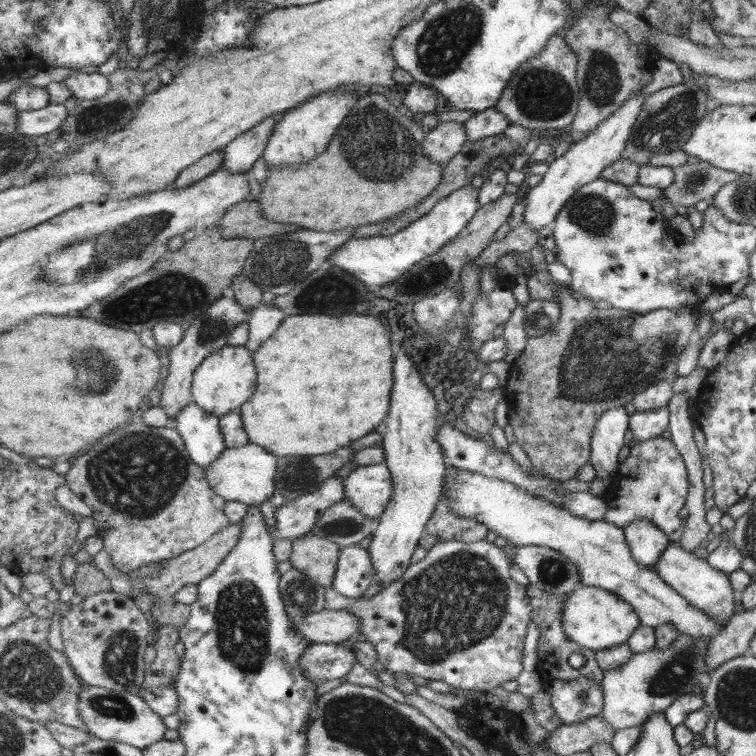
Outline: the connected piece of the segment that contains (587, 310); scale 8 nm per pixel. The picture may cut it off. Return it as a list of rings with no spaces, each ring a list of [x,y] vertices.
[[[563,284],[562,289],[556,294],[555,300],[561,305],[562,313],[559,322],[548,330],[543,336],[529,337],[524,353],[519,356],[515,362],[509,365],[509,373],[505,385],[505,400],[508,404],[508,423],[514,430],[514,436],[522,450],[529,456],[534,469],[547,476],[553,482],[575,479],[577,470],[590,459],[591,448],[590,438],[592,437],[595,422],[599,415],[613,408],[623,407],[625,403],[631,402],[639,391],[645,390],[648,386],[655,384],[659,379],[669,379],[676,370],[677,355],[683,349],[686,340],[694,331],[694,316],[698,310],[681,309],[672,311],[669,309],[651,310],[649,313],[637,314],[635,311],[621,310],[613,307],[606,309],[597,309],[593,302],[583,298],[569,287],[569,284]]]

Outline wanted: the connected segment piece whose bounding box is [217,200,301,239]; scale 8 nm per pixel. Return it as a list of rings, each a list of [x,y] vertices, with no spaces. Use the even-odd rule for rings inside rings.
[[[241,201],[217,224],[225,238],[262,239],[275,234],[285,234],[301,229],[301,227],[288,225],[283,222],[269,220],[261,209],[261,202]]]

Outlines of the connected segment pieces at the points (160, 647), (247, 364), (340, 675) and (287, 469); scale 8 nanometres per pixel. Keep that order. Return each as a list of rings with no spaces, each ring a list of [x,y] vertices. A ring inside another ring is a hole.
[[[171,625],[158,626],[155,630],[158,639],[153,645],[157,655],[146,671],[141,696],[155,712],[169,716],[176,714],[180,701],[174,684],[182,663],[182,657],[175,652],[180,630]]]
[[[227,344],[222,349],[210,354],[194,374],[193,402],[197,403],[199,407],[202,407],[209,414],[223,418],[225,414],[231,414],[231,412],[241,410],[246,405],[246,402],[254,396],[257,389],[258,369],[255,366],[253,353],[246,346]]]
[[[315,643],[302,654],[299,661],[303,674],[311,682],[323,684],[327,680],[342,680],[358,661],[354,648],[340,644]]]
[[[349,446],[331,454],[279,457],[275,476],[276,494],[282,495],[286,501],[313,494],[337,470],[353,461],[355,454]]]

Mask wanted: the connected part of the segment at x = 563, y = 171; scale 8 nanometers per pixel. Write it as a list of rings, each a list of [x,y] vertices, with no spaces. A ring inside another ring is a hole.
[[[636,90],[629,97],[629,100],[626,100],[615,112],[612,112],[611,116],[602,120],[597,128],[587,132],[583,139],[571,144],[564,155],[555,158],[549,164],[541,184],[532,187],[528,192],[524,222],[530,224],[535,230],[543,230],[545,226],[549,226],[557,219],[560,211],[579,187],[597,179],[605,166],[622,157],[622,150],[637,122],[644,98],[639,95],[639,90]]]

